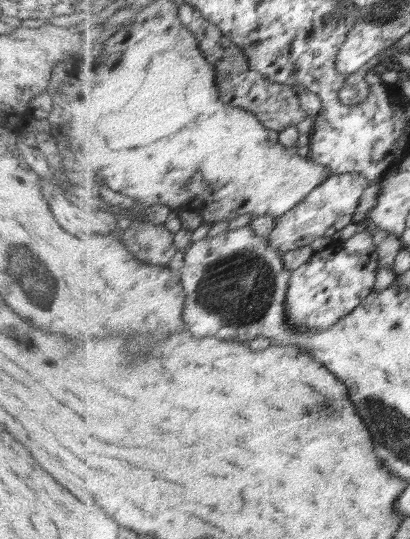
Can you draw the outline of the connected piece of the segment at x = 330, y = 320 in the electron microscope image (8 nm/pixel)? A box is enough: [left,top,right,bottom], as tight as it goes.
[287,230,380,333]

